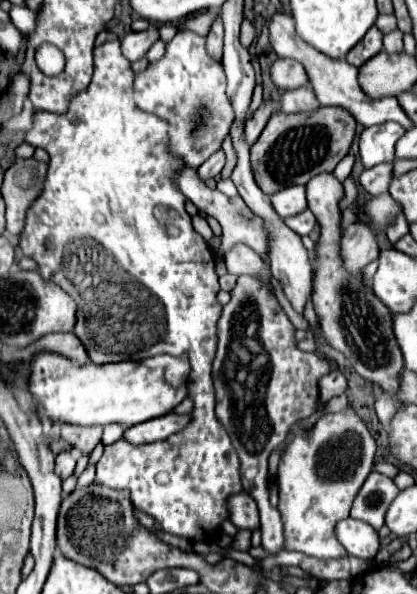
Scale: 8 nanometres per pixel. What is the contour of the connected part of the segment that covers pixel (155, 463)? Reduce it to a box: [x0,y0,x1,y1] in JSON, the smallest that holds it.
[20,42,242,540]

